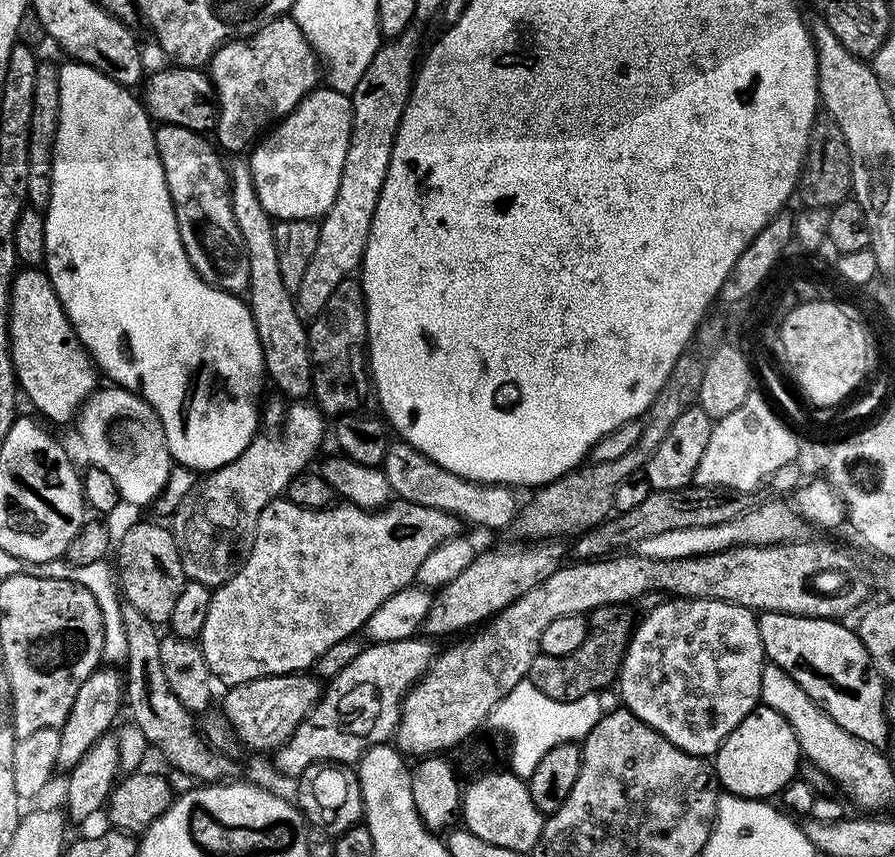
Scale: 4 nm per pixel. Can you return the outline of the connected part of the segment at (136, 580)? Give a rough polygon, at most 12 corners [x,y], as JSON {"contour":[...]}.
{"contour":[[171,527],[119,537],[119,591],[167,625],[186,582]]}

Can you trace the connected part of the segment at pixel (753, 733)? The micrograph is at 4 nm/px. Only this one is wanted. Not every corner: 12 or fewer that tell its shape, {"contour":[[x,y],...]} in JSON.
{"contour":[[758,706],[720,743],[725,793],[768,800],[797,779],[790,722]]}

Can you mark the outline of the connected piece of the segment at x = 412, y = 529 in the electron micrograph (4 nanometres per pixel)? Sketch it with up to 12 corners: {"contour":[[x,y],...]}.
{"contour":[[261,512],[198,645],[224,686],[356,636],[454,514]]}

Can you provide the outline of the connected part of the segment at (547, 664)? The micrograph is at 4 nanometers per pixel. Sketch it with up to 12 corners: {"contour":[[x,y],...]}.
{"contour":[[624,606],[592,610],[574,654],[537,654],[546,698],[577,700],[619,677],[634,627]]}

